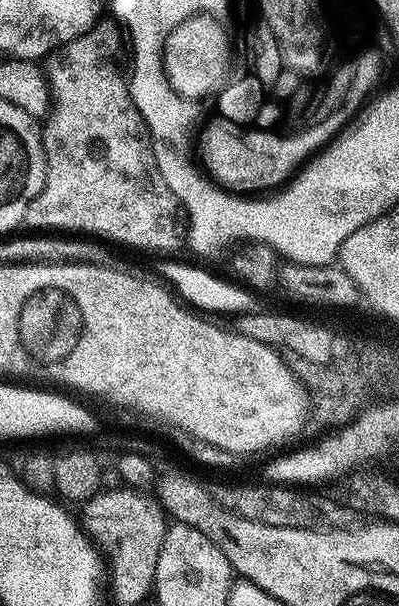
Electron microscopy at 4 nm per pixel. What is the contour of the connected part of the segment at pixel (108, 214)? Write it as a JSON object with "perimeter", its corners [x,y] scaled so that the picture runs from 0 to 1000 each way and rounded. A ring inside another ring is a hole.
{"perimeter":[[[251,33],[223,53],[193,59],[153,86],[115,97],[113,120],[133,167],[128,185],[103,208],[118,282],[113,304],[73,337],[58,366],[90,373],[98,383],[201,380],[195,384],[208,389],[236,389],[278,403],[301,399],[338,413],[401,413],[401,421],[419,422],[449,406],[454,342],[393,277],[368,206],[328,163],[323,129],[311,104],[308,109],[298,104],[308,76],[313,83],[306,61],[286,35]]]}

